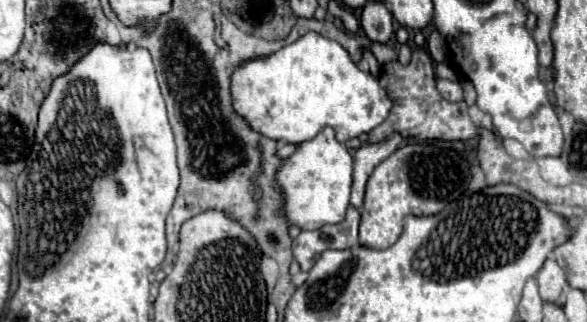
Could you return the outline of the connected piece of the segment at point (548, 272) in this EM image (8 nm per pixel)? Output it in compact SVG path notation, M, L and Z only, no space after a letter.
M548 258L542 266L542 270L538 272L536 276L538 280L538 292L540 292L540 298L544 302L550 302L550 304L556 304L556 306L564 306L566 304L566 294L568 294L568 282L566 282L566 276L562 272L562 268L556 264L556 260Z

